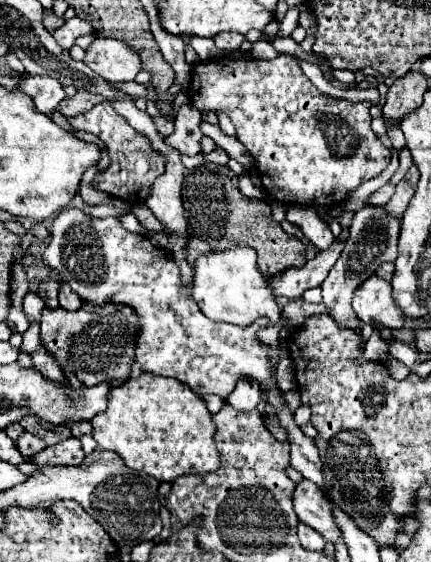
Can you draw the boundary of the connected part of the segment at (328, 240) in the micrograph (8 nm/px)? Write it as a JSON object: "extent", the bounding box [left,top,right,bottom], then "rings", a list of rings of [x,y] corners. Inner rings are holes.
{"extent":[287,207,335,249],"rings":[[[313,207],[287,209],[287,221],[297,225],[317,249],[327,249],[335,241],[329,225],[323,219],[319,219],[319,215]]]}

